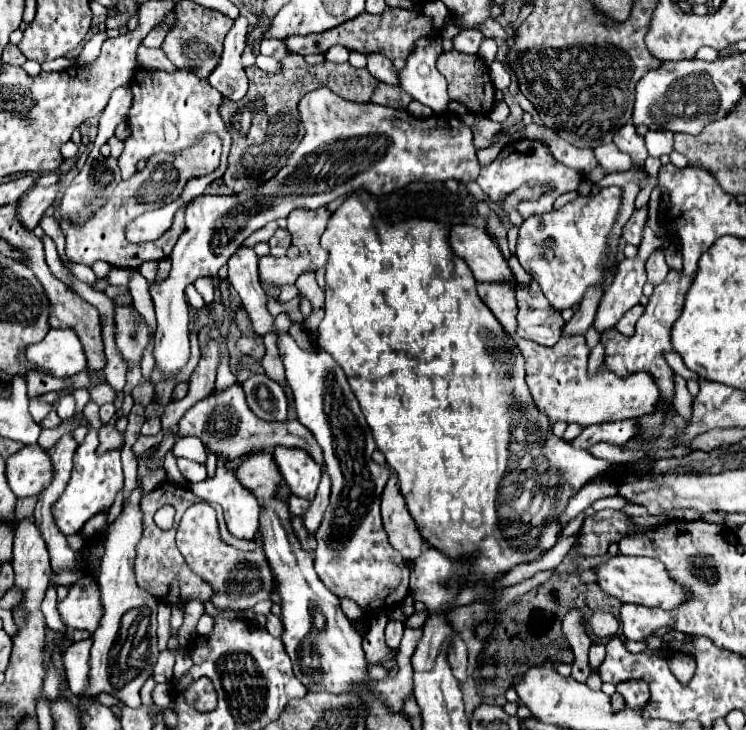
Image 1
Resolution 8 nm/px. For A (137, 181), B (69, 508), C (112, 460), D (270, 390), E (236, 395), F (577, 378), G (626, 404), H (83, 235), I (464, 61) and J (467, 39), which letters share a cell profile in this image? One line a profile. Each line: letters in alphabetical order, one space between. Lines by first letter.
A H
B C
D
E
F G
I
J

